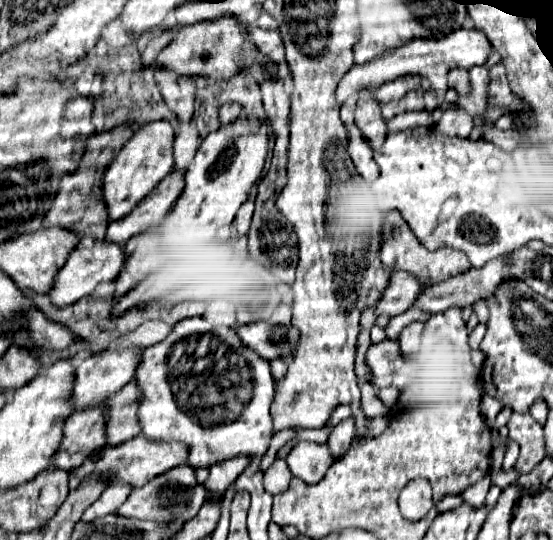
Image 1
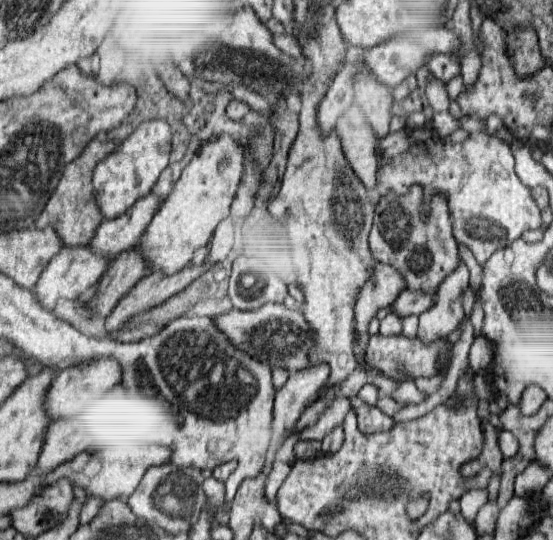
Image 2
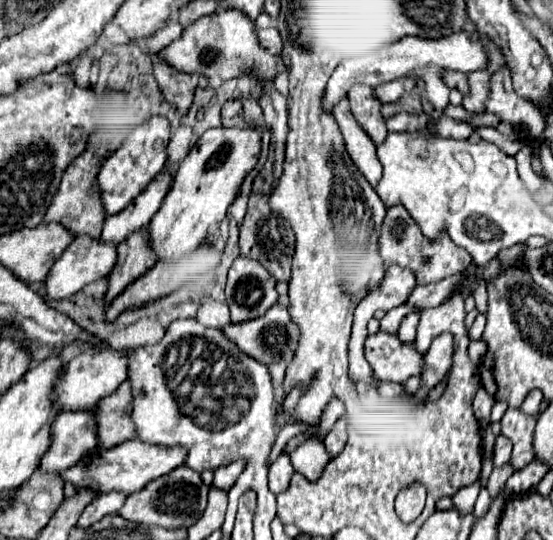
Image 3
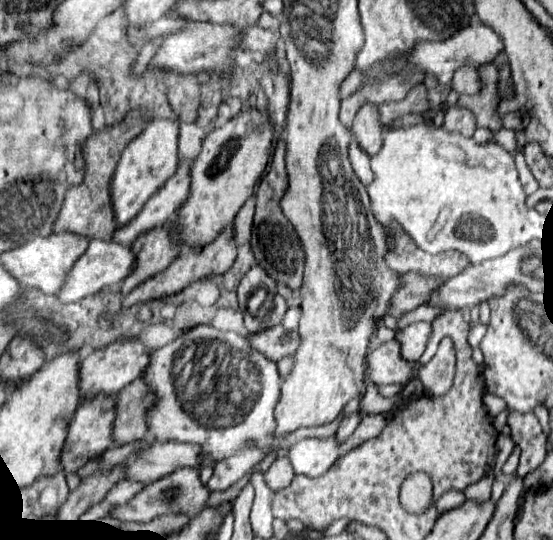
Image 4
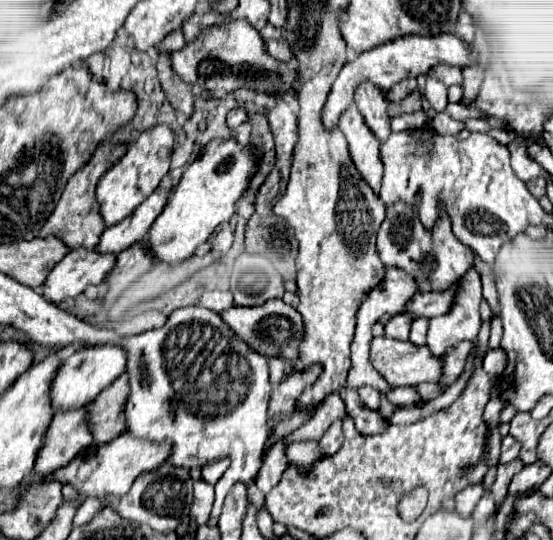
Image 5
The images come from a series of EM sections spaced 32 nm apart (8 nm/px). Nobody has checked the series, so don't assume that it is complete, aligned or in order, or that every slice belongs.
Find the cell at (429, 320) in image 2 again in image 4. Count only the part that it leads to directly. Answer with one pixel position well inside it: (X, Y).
(451, 438)

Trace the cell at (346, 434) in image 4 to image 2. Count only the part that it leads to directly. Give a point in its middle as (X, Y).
(331, 444)

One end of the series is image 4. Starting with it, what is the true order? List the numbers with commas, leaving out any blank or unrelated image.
4, 1, 3, 5, 2

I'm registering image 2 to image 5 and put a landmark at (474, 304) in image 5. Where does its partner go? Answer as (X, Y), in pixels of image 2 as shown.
(460, 301)

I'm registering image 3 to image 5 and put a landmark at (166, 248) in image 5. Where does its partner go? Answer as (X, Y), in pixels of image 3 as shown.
(160, 248)

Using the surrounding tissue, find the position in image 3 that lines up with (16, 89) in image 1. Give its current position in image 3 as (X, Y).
(13, 85)

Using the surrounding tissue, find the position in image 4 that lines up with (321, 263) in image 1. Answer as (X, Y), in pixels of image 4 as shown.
(324, 266)

